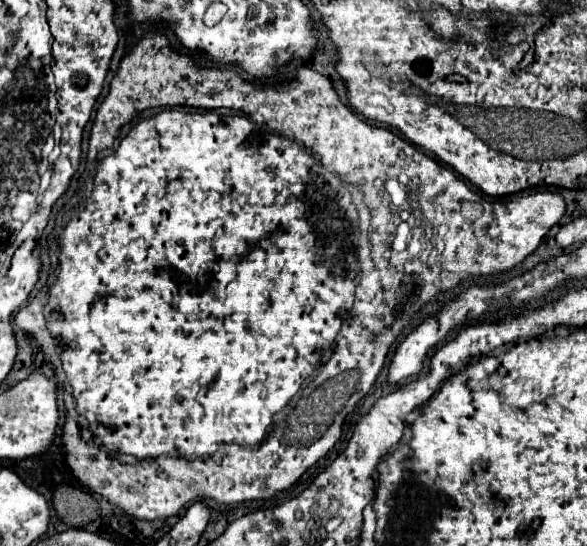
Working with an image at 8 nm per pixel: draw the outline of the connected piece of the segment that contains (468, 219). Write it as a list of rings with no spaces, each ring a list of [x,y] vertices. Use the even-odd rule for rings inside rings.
[[[157,27],[157,28],[155,28],[155,29],[151,29],[151,30],[149,30],[149,31],[148,31],[148,32],[147,32],[147,33],[146,33],[146,34],[145,34],[145,35],[144,35],[144,39],[142,39],[142,41],[140,41],[140,43],[138,43],[138,45],[136,45],[136,47],[134,47],[134,49],[132,49],[132,53],[130,53],[130,55],[126,55],[126,57],[124,57],[124,59],[122,59],[122,63],[120,63],[120,67],[118,67],[118,71],[116,71],[116,75],[114,75],[114,79],[112,79],[112,83],[110,83],[110,93],[108,93],[108,95],[106,95],[106,99],[104,99],[104,101],[102,101],[102,105],[100,105],[100,107],[98,107],[98,111],[96,111],[96,117],[94,117],[94,123],[92,123],[92,133],[90,133],[90,151],[88,151],[88,161],[89,161],[89,164],[88,164],[88,167],[87,167],[87,168],[86,168],[86,170],[85,170],[85,172],[84,172],[84,173],[83,173],[83,175],[82,175],[82,177],[81,177],[81,180],[82,180],[82,182],[85,182],[85,181],[86,181],[86,180],[87,180],[87,179],[89,179],[89,178],[91,178],[91,171],[92,171],[92,170],[93,170],[93,169],[94,169],[94,165],[96,165],[96,155],[98,155],[98,153],[100,153],[100,151],[106,151],[106,149],[112,149],[112,145],[114,145],[114,139],[116,139],[116,137],[118,137],[118,135],[120,135],[120,129],[122,129],[122,127],[124,127],[124,125],[126,125],[126,123],[130,123],[130,121],[132,121],[132,119],[134,119],[134,117],[136,117],[136,115],[140,115],[140,113],[142,113],[142,111],[144,111],[144,109],[154,109],[154,107],[202,107],[202,109],[208,109],[208,111],[184,111],[184,109],[166,109],[166,111],[162,111],[162,113],[158,113],[158,115],[154,115],[154,117],[148,117],[148,119],[142,119],[142,121],[138,121],[138,123],[136,123],[136,125],[134,125],[134,127],[132,127],[132,129],[130,129],[130,133],[128,133],[128,135],[126,135],[126,137],[124,137],[124,139],[122,139],[122,141],[120,141],[120,145],[118,145],[118,149],[116,149],[116,151],[114,151],[114,153],[112,153],[112,155],[108,155],[108,157],[104,157],[104,159],[102,159],[102,161],[100,161],[100,167],[98,167],[98,173],[96,173],[96,177],[94,177],[94,191],[92,191],[92,195],[90,195],[90,199],[88,199],[88,201],[86,201],[86,207],[84,207],[84,209],[82,209],[82,211],[76,211],[76,213],[74,213],[74,215],[72,215],[72,219],[70,219],[70,223],[68,223],[68,225],[66,225],[66,229],[64,229],[64,233],[62,233],[62,247],[60,247],[60,271],[58,271],[58,279],[56,279],[56,283],[54,283],[54,287],[52,287],[52,289],[50,289],[50,301],[48,301],[48,305],[46,305],[46,293],[44,293],[44,291],[40,291],[40,293],[38,293],[38,295],[36,295],[36,299],[34,299],[34,301],[32,301],[32,303],[30,303],[30,305],[28,305],[28,307],[24,307],[24,309],[20,309],[20,311],[18,311],[18,315],[16,315],[16,325],[18,325],[18,327],[22,327],[22,329],[24,329],[24,331],[26,331],[26,333],[28,333],[28,335],[34,335],[34,333],[46,333],[46,321],[48,321],[48,329],[50,329],[50,333],[52,333],[52,337],[56,337],[56,339],[58,339],[58,343],[60,343],[60,349],[62,349],[62,351],[60,351],[60,359],[62,359],[62,365],[64,365],[64,371],[66,371],[66,375],[68,375],[68,381],[70,381],[70,385],[72,385],[72,389],[74,389],[74,399],[76,399],[76,411],[78,411],[78,413],[82,413],[82,415],[84,415],[84,417],[86,417],[86,419],[88,419],[88,423],[90,423],[90,429],[88,429],[88,427],[86,427],[86,423],[82,423],[82,415],[78,415],[78,413],[76,413],[76,411],[74,411],[74,401],[72,401],[72,397],[70,397],[70,387],[68,387],[68,385],[66,385],[66,391],[68,391],[68,401],[66,401],[66,409],[68,409],[68,417],[66,417],[66,425],[64,425],[64,429],[62,429],[62,431],[64,431],[64,433],[62,433],[62,443],[64,443],[64,449],[66,449],[66,463],[70,463],[70,469],[72,469],[72,473],[74,473],[74,477],[76,477],[76,479],[78,479],[78,481],[80,481],[80,483],[82,483],[82,485],[86,485],[86,487],[88,487],[88,489],[92,489],[92,491],[94,491],[94,493],[98,493],[98,495],[102,495],[102,497],[104,497],[104,499],[108,499],[108,501],[110,501],[110,503],[114,503],[114,505],[118,505],[118,507],[122,507],[122,509],[124,509],[124,511],[126,511],[126,513],[130,513],[130,515],[134,515],[134,517],[138,517],[138,519],[148,519],[148,521],[152,521],[152,519],[166,519],[166,517],[172,517],[172,515],[176,515],[176,513],[178,513],[178,511],[180,511],[180,509],[182,509],[182,507],[184,507],[184,505],[186,505],[186,503],[190,503],[190,501],[196,501],[196,499],[204,499],[204,497],[210,497],[210,499],[216,499],[216,501],[220,501],[220,503],[240,503],[240,501],[250,501],[250,499],[264,499],[264,497],[272,497],[272,495],[274,495],[274,493],[276,493],[276,491],[282,491],[282,489],[288,489],[288,487],[290,487],[290,485],[294,485],[294,481],[296,481],[296,479],[298,479],[298,477],[300,477],[300,475],[302,475],[302,473],[304,473],[304,471],[302,471],[302,469],[290,469],[290,467],[284,467],[284,469],[282,469],[282,441],[280,441],[280,437],[266,437],[266,433],[268,433],[268,427],[270,427],[270,423],[272,423],[272,415],[274,415],[274,413],[278,413],[278,411],[282,411],[282,409],[284,409],[284,407],[286,407],[286,405],[288,405],[288,401],[290,401],[290,399],[292,399],[292,397],[294,397],[294,393],[298,393],[298,389],[300,389],[300,387],[302,387],[302,383],[304,383],[304,381],[308,381],[308,379],[310,379],[310,377],[312,377],[312,375],[314,375],[314,373],[316,373],[316,369],[318,369],[318,367],[320,367],[320,357],[322,357],[322,355],[324,355],[324,353],[326,353],[326,351],[328,351],[328,349],[332,349],[332,343],[334,343],[334,339],[336,339],[336,335],[338,335],[338,331],[340,331],[340,337],[338,337],[338,341],[336,341],[336,351],[334,351],[334,355],[332,355],[332,357],[330,357],[330,361],[328,361],[328,363],[324,363],[324,365],[322,365],[322,367],[320,367],[320,371],[318,371],[318,375],[316,375],[316,377],[314,377],[314,381],[312,381],[312,383],[314,383],[314,385],[320,385],[320,383],[324,383],[324,381],[326,381],[326,379],[330,379],[330,377],[334,377],[334,375],[338,375],[338,373],[344,373],[344,371],[358,371],[358,373],[360,373],[360,379],[358,379],[358,381],[362,381],[362,379],[364,379],[364,377],[366,377],[366,375],[368,375],[368,373],[370,373],[370,379],[372,379],[372,381],[370,381],[370,383],[356,383],[356,387],[358,387],[358,385],[370,385],[370,387],[372,387],[372,385],[374,385],[374,381],[376,381],[376,377],[378,377],[378,373],[380,373],[380,369],[382,369],[382,365],[384,365],[384,361],[386,361],[386,353],[388,353],[388,349],[390,349],[390,345],[392,345],[392,343],[394,343],[394,341],[396,341],[396,337],[398,337],[398,335],[400,335],[400,333],[402,333],[402,329],[404,329],[404,327],[406,327],[406,325],[408,325],[408,323],[410,323],[410,319],[412,319],[412,317],[414,317],[414,313],[416,313],[416,311],[420,311],[420,307],[422,307],[422,305],[424,305],[424,303],[428,303],[428,301],[432,301],[432,299],[436,299],[436,297],[438,297],[438,295],[440,295],[440,293],[446,293],[446,291],[448,291],[448,289],[452,289],[452,287],[456,287],[456,285],[458,285],[458,283],[462,283],[462,281],[464,281],[464,279],[470,279],[470,277],[476,277],[476,275],[492,275],[492,273],[500,273],[500,271],[508,271],[508,269],[512,269],[512,267],[514,267],[514,265],[518,265],[518,263],[520,263],[520,261],[522,261],[522,259],[526,259],[526,257],[528,257],[528,255],[530,255],[530,253],[532,253],[532,251],[534,251],[534,249],[536,249],[536,247],[538,247],[538,245],[540,245],[540,241],[542,241],[542,237],[544,237],[544,235],[546,235],[546,233],[548,233],[548,231],[550,231],[550,229],[552,229],[552,227],[554,227],[554,225],[556,225],[556,223],[558,223],[558,221],[560,221],[560,219],[562,219],[562,215],[564,215],[564,211],[566,211],[566,203],[564,203],[564,199],[562,199],[562,195],[560,195],[560,193],[558,193],[558,191],[552,191],[552,189],[536,189],[536,191],[528,191],[528,193],[520,193],[520,195],[514,195],[514,197],[506,197],[506,199],[494,199],[494,197],[484,197],[484,195],[482,195],[482,193],[480,193],[480,195],[478,195],[478,193],[476,193],[476,191],[472,191],[472,189],[470,189],[470,187],[468,187],[468,185],[466,185],[466,183],[464,183],[464,181],[462,181],[462,179],[460,179],[460,177],[458,177],[458,175],[456,175],[456,173],[454,173],[454,171],[452,171],[452,169],[450,169],[450,167],[446,167],[446,165],[440,165],[440,163],[436,163],[436,161],[434,161],[434,159],[432,159],[432,157],[428,157],[428,155],[426,155],[426,153],[422,153],[422,151],[420,151],[420,149],[416,149],[416,147],[414,147],[414,145],[410,145],[410,143],[408,143],[408,141],[406,141],[406,139],[402,139],[402,137],[400,137],[400,135],[396,135],[396,133],[392,133],[392,131],[388,131],[388,129],[384,129],[384,127],[374,127],[374,125],[370,125],[370,123],[368,123],[368,121],[364,121],[364,119],[360,119],[360,117],[358,117],[358,115],[354,115],[354,113],[352,113],[352,111],[350,111],[350,107],[346,107],[346,105],[344,105],[344,103],[342,103],[342,101],[340,101],[340,97],[338,97],[338,93],[336,93],[336,91],[334,91],[334,87],[332,87],[332,81],[330,81],[330,79],[328,79],[328,77],[324,77],[324,75],[320,75],[320,73],[316,73],[316,71],[312,71],[312,69],[308,69],[308,67],[302,67],[302,69],[298,69],[298,79],[296,79],[296,81],[294,81],[294,83],[286,83],[286,85],[280,85],[280,87],[266,87],[266,85],[252,85],[252,83],[246,83],[246,81],[240,81],[240,77],[238,77],[238,73],[236,73],[236,71],[234,71],[234,69],[230,69],[230,67],[198,67],[198,65],[194,65],[194,61],[192,61],[192,59],[190,59],[190,57],[188,57],[188,55],[180,55],[180,53],[176,53],[176,51],[174,51],[174,49],[172,49],[172,47],[170,47],[170,43],[168,43],[168,39],[166,39],[166,35],[165,35],[165,33],[164,33],[164,31],[160,31],[160,30],[162,30],[162,29],[161,29],[161,28],[158,28],[158,27]],[[220,107],[226,107],[226,109],[234,109],[234,111],[240,111],[240,113],[244,113],[244,115],[250,115],[250,119],[254,119],[254,121],[256,121],[256,123],[258,123],[258,125],[256,125],[256,123],[254,123],[254,121],[250,121],[250,119],[248,119],[248,117],[244,117],[244,115],[236,115],[236,113],[220,113],[220,111],[212,111],[212,109],[220,109]],[[334,175],[335,175],[335,176],[337,176],[337,177],[339,177],[339,175],[340,175],[340,177],[342,177],[342,179],[344,179],[344,181],[348,181],[348,183],[352,183],[352,185],[354,185],[354,187],[358,187],[358,189],[360,189],[360,191],[362,191],[362,193],[364,193],[364,199],[365,199],[365,201],[368,201],[368,203],[372,203],[372,201],[370,201],[370,199],[376,199],[376,197],[378,197],[378,211],[370,211],[370,215],[372,215],[372,219],[370,219],[370,227],[368,227],[368,235],[370,235],[370,239],[372,239],[372,241],[370,241],[370,243],[372,243],[372,261],[374,261],[374,269],[376,269],[376,277],[378,277],[378,287],[376,287],[376,289],[374,289],[374,291],[368,291],[368,287],[364,287],[364,285],[360,285],[360,287],[358,287],[358,291],[356,291],[356,301],[354,301],[354,289],[356,289],[356,281],[354,281],[354,279],[352,279],[352,275],[350,275],[350,269],[354,269],[354,271],[356,271],[356,273],[358,273],[358,261],[356,261],[356,255],[354,255],[354,253],[352,253],[352,249],[354,249],[354,243],[352,243],[352,227],[354,227],[354,223],[358,223],[358,213],[356,213],[356,209],[354,209],[354,207],[352,207],[352,203],[350,203],[350,199],[348,199],[348,197],[346,197],[346,195],[344,195],[344,193],[346,193],[346,189],[344,189],[344,183],[342,183],[342,181],[338,181],[338,179],[336,179],[336,177],[334,177]],[[390,179],[392,179],[392,183],[396,183],[396,187],[400,187],[400,189],[398,189],[398,193],[396,193],[396,195],[400,195],[400,197],[394,197],[394,199],[392,199],[392,197],[388,197],[388,195],[386,195],[386,193],[384,193],[384,191],[382,191],[382,189],[386,189],[386,191],[390,191]],[[326,185],[330,185],[330,187],[332,187],[332,189],[334,189],[334,193],[336,193],[336,195],[334,195],[334,199],[332,199],[332,195],[330,195],[330,197],[326,197],[326,195],[324,195],[324,193],[322,193],[322,189],[326,189]],[[224,443],[238,443],[238,445],[254,445],[254,447],[226,447],[226,451],[222,451],[222,453],[220,453],[220,455],[216,455],[216,457],[210,457],[210,455],[214,455],[214,453],[218,453],[218,449],[220,449],[220,447],[222,447],[222,445],[224,445]],[[102,445],[104,445],[104,447],[106,447],[106,449],[108,449],[108,451],[110,451],[110,453],[114,453],[114,455],[116,455],[116,453],[128,453],[128,455],[134,455],[134,457],[136,457],[136,459],[144,459],[144,461],[138,461],[138,463],[136,463],[136,465],[122,465],[122,463],[120,463],[120,461],[118,461],[118,459],[116,459],[116,457],[112,457],[112,455],[110,455],[110,453],[108,453],[108,451],[106,451],[106,449],[102,449]]]

